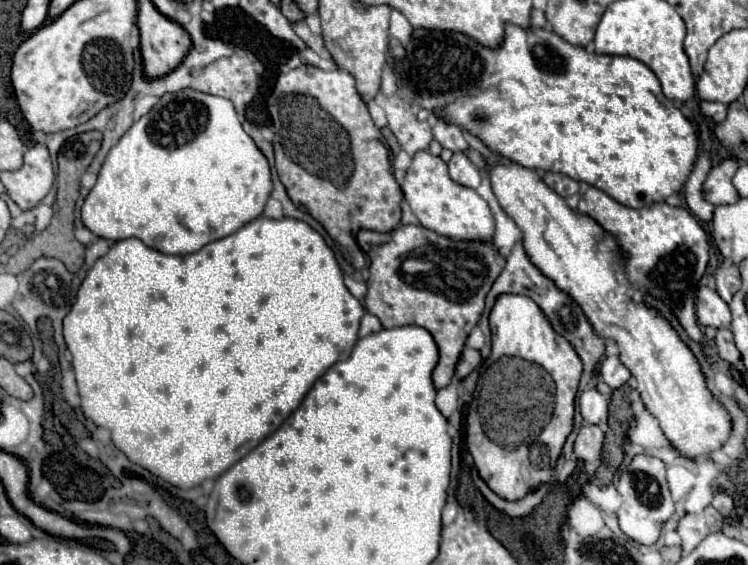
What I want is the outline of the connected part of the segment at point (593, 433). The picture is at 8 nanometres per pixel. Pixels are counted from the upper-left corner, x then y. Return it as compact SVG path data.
M583 424L577 440L575 440L575 454L579 460L583 460L585 464L591 466L599 466L601 464L601 444L603 444L603 430L595 424Z

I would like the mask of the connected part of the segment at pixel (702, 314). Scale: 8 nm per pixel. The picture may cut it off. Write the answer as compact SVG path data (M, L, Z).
M699 288L695 312L697 312L697 320L703 328L711 326L715 330L721 330L721 328L731 326L731 312L729 312L727 304L721 300L721 296L717 296L715 290Z

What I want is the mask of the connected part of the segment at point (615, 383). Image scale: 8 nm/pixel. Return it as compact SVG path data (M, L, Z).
M607 356L603 362L601 362L601 378L603 382L609 386L609 388L619 388L623 386L631 372L625 368L625 364L619 360L619 356Z

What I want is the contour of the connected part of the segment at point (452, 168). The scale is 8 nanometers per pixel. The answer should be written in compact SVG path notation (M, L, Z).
M463 152L453 154L453 158L449 160L449 176L467 188L477 188L481 184L481 172Z

